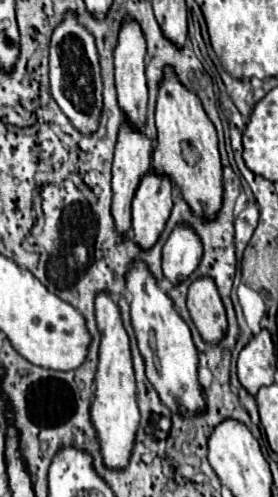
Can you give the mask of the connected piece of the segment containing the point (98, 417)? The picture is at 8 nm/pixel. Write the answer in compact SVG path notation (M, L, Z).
M100 292L96 296L96 322L102 334L100 340L100 362L96 372L96 398L90 408L92 424L98 432L98 440L102 446L102 456L108 468L124 468L128 464L134 434L138 428L138 406L136 406L136 382L130 354L130 338L122 324L122 314L118 304L110 298L108 292Z

